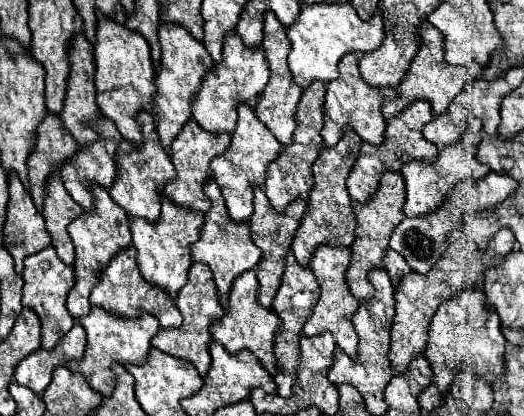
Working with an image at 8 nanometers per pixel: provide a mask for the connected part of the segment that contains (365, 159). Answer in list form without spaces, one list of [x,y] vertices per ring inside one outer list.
[[[413,102],[409,108],[405,108],[401,114],[397,114],[393,120],[387,122],[385,142],[381,146],[371,146],[371,144],[361,146],[361,154],[347,178],[347,190],[351,200],[355,200],[357,204],[367,204],[371,196],[379,190],[379,180],[383,172],[399,172],[403,164],[413,160],[433,162],[439,150],[435,144],[423,138],[423,130],[421,130],[427,122],[431,122],[431,118],[433,118],[433,112],[429,102]]]

